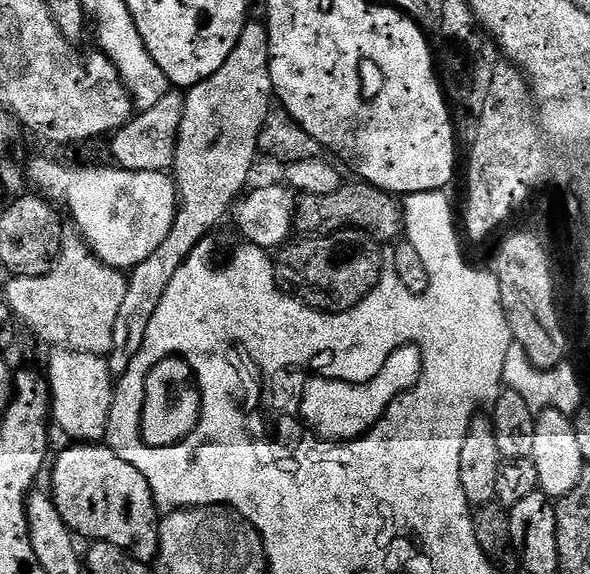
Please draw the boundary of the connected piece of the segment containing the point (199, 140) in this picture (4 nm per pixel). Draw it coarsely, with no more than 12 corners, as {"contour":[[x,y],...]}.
{"contour":[[269,28],[188,87],[177,215],[128,275],[107,355],[124,376],[193,249],[250,185],[275,98]]}

